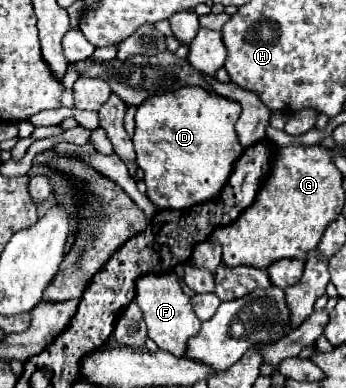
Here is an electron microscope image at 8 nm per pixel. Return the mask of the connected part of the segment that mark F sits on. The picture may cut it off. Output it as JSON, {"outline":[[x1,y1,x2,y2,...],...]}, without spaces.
{"outline":[[169,272,169,274,145,274,137,280,135,284,137,296,135,302,143,310,145,324,149,328,149,338,165,352,171,352,175,356,183,356,189,336,195,336,201,330,201,320,195,316,189,298,183,294,179,286,179,278]]}

